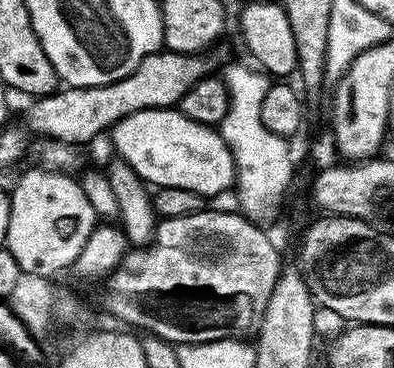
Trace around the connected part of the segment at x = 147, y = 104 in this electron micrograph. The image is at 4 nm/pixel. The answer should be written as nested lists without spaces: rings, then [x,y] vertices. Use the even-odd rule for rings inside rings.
[[[160,50],[152,56],[146,56],[131,76],[117,82],[88,88],[67,86],[49,96],[40,96],[27,112],[31,119],[31,128],[36,132],[36,137],[84,146],[94,136],[101,135],[103,131],[104,135],[114,128],[117,122],[121,122],[129,114],[154,108],[175,108],[185,90],[192,88],[202,76],[208,75],[209,68],[203,59],[199,54],[187,56],[184,52]]]

